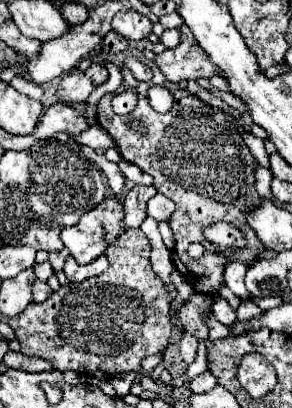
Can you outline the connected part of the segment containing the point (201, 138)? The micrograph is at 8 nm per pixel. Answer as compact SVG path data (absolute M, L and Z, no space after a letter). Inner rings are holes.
M93 51L89 57L92 62L112 63L118 67L120 65L122 68L122 74L124 74L122 84L116 92L102 96L102 100L98 104L98 124L114 138L122 158L136 164L144 172L148 172L154 178L154 188L158 192L162 192L164 196L168 196L170 200L174 200L176 212L172 214L170 228L176 238L176 246L172 252L172 260L174 260L176 270L192 284L192 288L196 292L208 294L208 296L218 294L226 286L224 284L224 268L232 262L232 260L228 260L229 254L231 256L234 254L235 259L237 257L240 262L250 266L254 260L260 258L260 252L264 250L264 244L256 238L256 232L248 226L248 222L244 218L244 214L248 214L248 210L252 210L252 206L256 206L256 202L260 202L260 196L256 192L256 178L254 178L254 170L258 166L256 158L250 154L238 128L226 118L226 114L220 108L210 106L210 104L202 102L198 96L180 88L178 84L168 82L156 64L150 64L154 70L154 78L150 82L138 82L132 76L132 72L122 66L127 58L127 51L117 54ZM154 84L164 84L168 90L172 90L172 94L176 98L176 106L166 114L154 112L152 106L148 104L146 92ZM128 88L138 88L136 110L130 112L128 116L118 116L112 112L110 102L115 95L128 90ZM132 118L138 118L146 126L146 134L138 134L130 128ZM216 220L224 220L224 222L238 226L246 234L248 246L234 253L203 254L198 258L192 258L188 254L188 246L194 242L204 244L202 230L204 230L204 226L214 224Z

